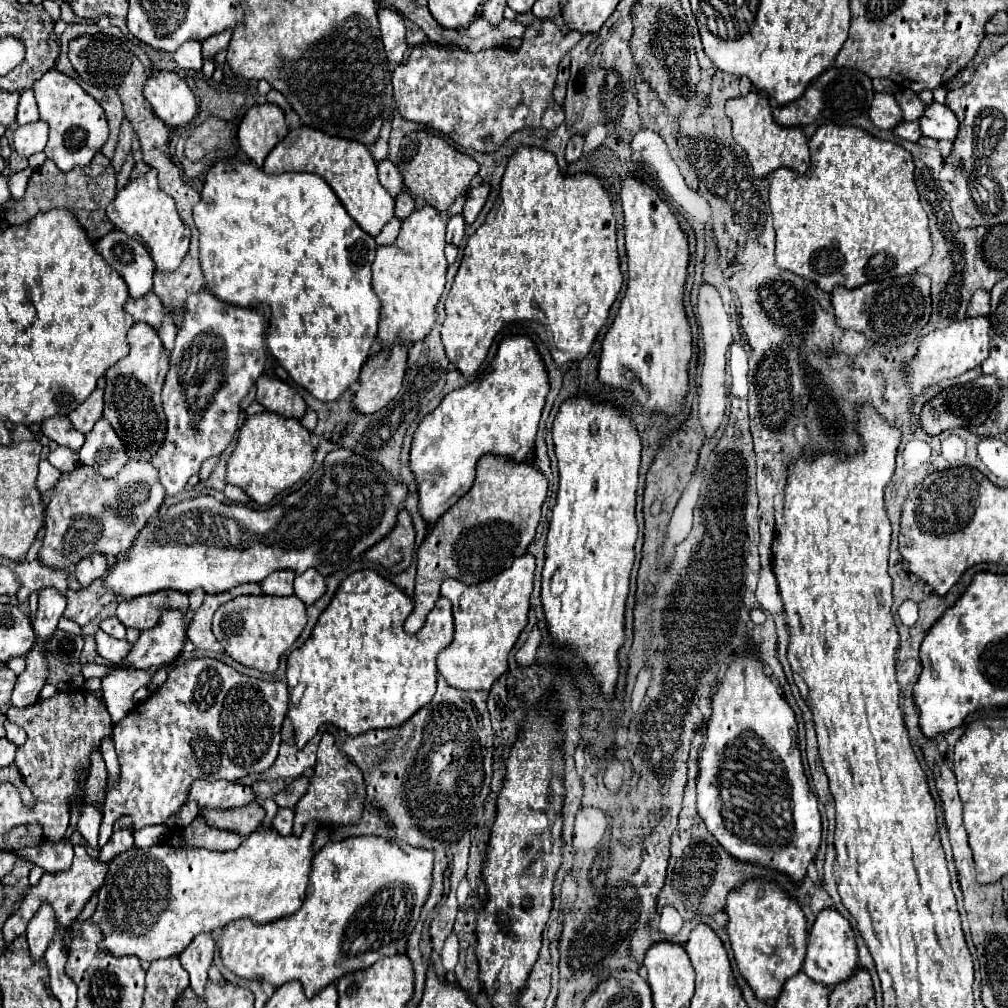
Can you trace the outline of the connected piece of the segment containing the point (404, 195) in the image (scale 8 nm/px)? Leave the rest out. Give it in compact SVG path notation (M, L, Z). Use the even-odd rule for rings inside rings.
M401 192L401 196L395 198L395 216L403 222L413 210L415 210L415 204L413 204L411 194L409 192Z

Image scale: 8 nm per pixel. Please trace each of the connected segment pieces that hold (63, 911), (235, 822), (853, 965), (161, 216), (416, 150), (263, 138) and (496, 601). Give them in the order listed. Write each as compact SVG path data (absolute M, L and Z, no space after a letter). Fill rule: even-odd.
M75 846L75 858L73 858L73 864L69 870L65 872L57 872L57 874L51 874L51 872L45 872L41 876L41 880L37 882L37 886L33 886L29 890L29 894L23 898L19 910L9 916L9 920L5 922L3 926L3 934L5 934L5 944L13 942L17 936L21 936L29 924L29 920L33 918L33 914L37 912L37 908L43 904L43 902L49 902L55 910L55 916L57 916L57 924L67 928L69 924L73 924L79 916L79 912L83 910L83 906L87 904L87 900L105 884L105 876L107 876L107 864L101 862L99 858L91 858L85 850L85 846Z
M249 802L241 808L199 808L199 818L205 820L205 824L221 830L239 832L241 836L249 836L257 830L261 824L265 812L257 802Z
M837 910L819 912L819 916L811 928L811 934L809 934L803 972L815 982L825 984L827 988L835 988L839 982L849 980L857 968L859 968L857 942L855 942L851 924Z
M151 168L147 174L139 176L137 180L131 180L125 188L121 188L117 192L117 196L113 198L113 202L107 206L107 216L115 224L117 230L121 230L133 238L139 236L141 244L145 244L145 248L149 248L157 270L173 272L185 258L191 232L179 218L173 198L167 196L159 188L155 168Z
M411 132L401 142L399 170L403 174L405 186L415 198L423 198L437 212L445 212L459 194L469 190L471 180L479 172L479 164L471 156L455 150L439 136L427 132Z
M261 104L247 110L241 120L237 140L241 150L261 168L267 154L281 142L289 132L285 114L275 104Z
M527 552L513 560L511 568L485 582L463 584L453 578L443 580L441 596L447 596L453 602L455 636L453 642L437 654L437 670L449 686L461 690L489 690L507 670L507 656L527 624L533 572L535 556Z

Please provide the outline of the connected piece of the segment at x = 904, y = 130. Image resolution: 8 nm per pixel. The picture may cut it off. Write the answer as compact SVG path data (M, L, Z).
M903 120L901 124L895 126L893 130L899 138L905 138L905 140L911 140L911 142L917 142L921 138L921 130L919 130L919 122L907 122Z

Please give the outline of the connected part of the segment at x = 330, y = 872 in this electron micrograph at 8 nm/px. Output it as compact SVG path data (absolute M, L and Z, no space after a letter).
M355 836L341 842L329 842L313 858L307 898L301 910L269 924L253 924L249 918L241 918L225 926L225 932L217 938L223 964L241 978L263 980L273 986L299 980L305 996L313 998L321 988L347 972L363 970L385 956L405 954L407 940L431 892L431 870L431 850L415 848L409 844L401 846L399 842L395 844L385 836Z

